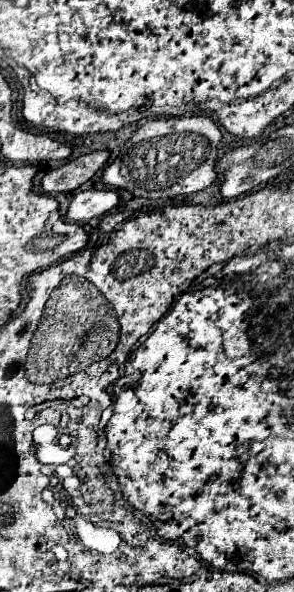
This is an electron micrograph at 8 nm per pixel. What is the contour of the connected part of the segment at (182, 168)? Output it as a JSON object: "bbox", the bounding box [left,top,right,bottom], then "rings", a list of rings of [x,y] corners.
{"bbox":[102,115,222,199],"rings":[[[202,115],[152,119],[138,127],[126,141],[124,153],[106,165],[102,183],[146,199],[162,199],[202,191],[216,179],[214,165],[220,139],[222,133],[216,123]]]}

